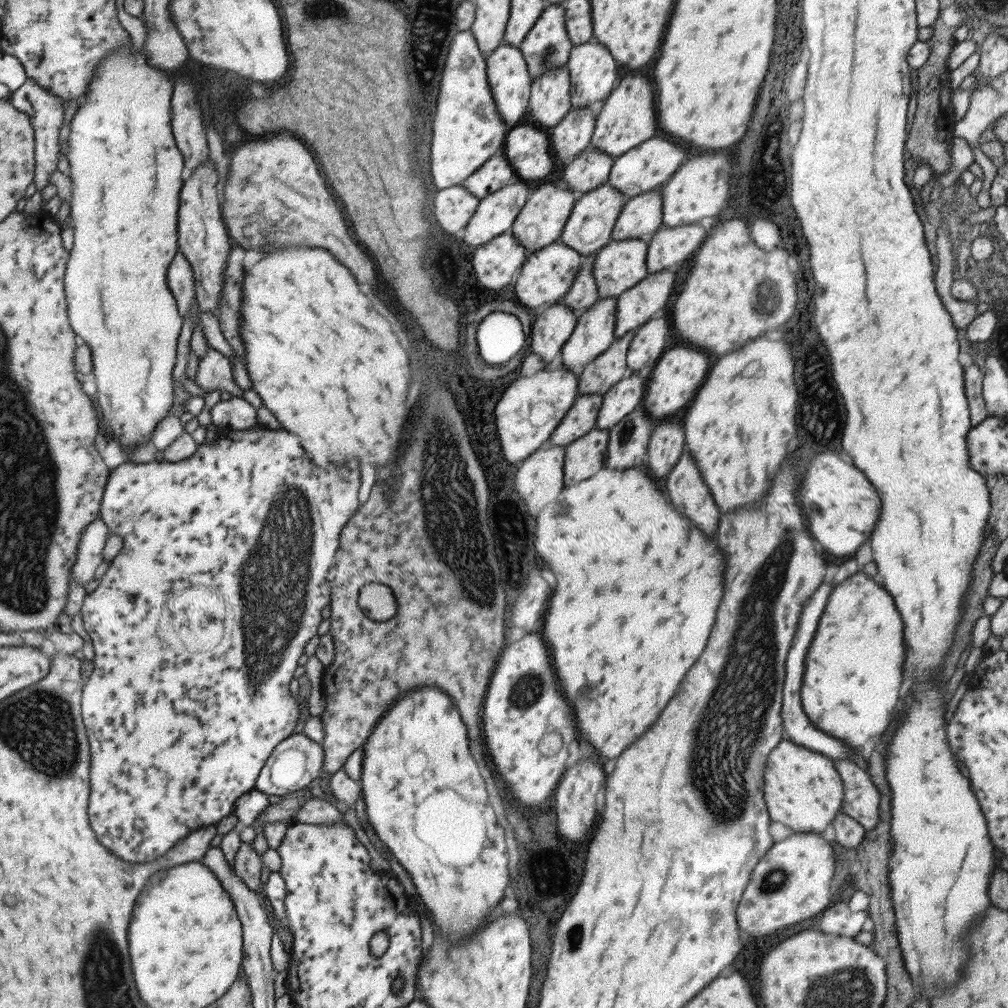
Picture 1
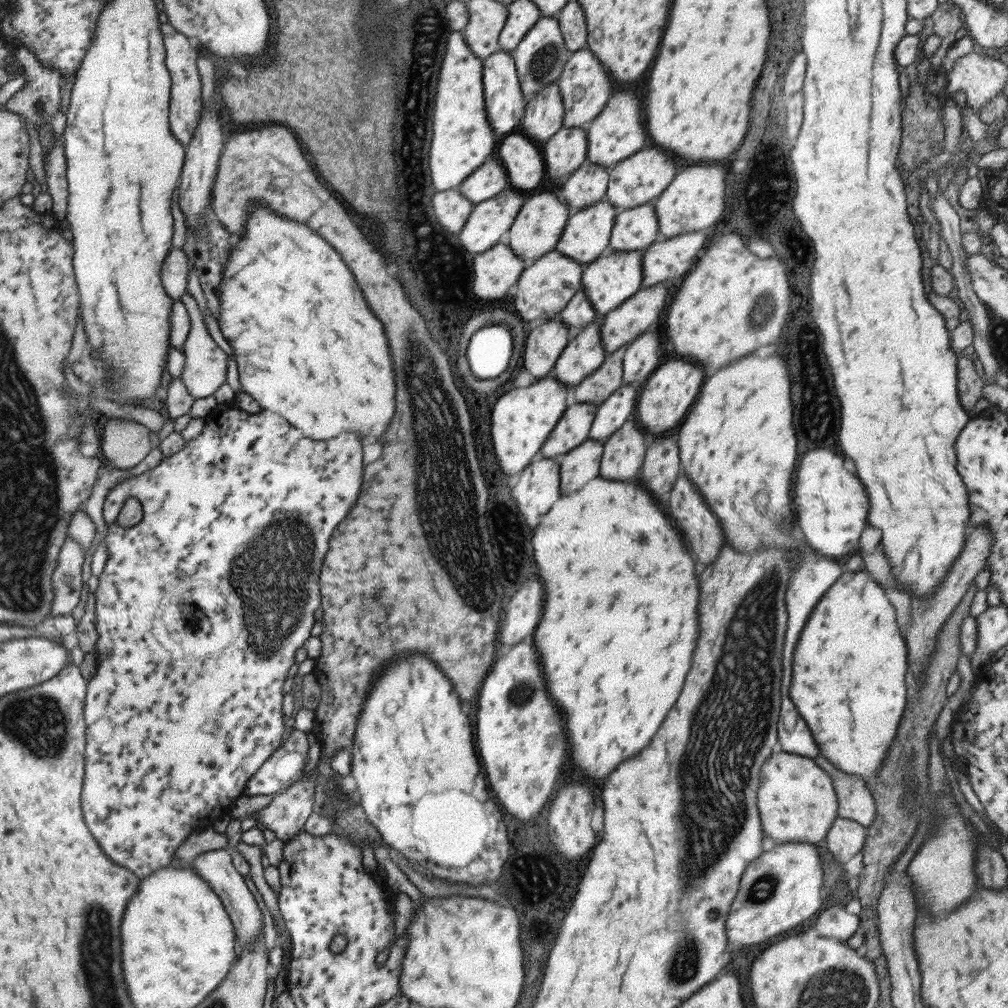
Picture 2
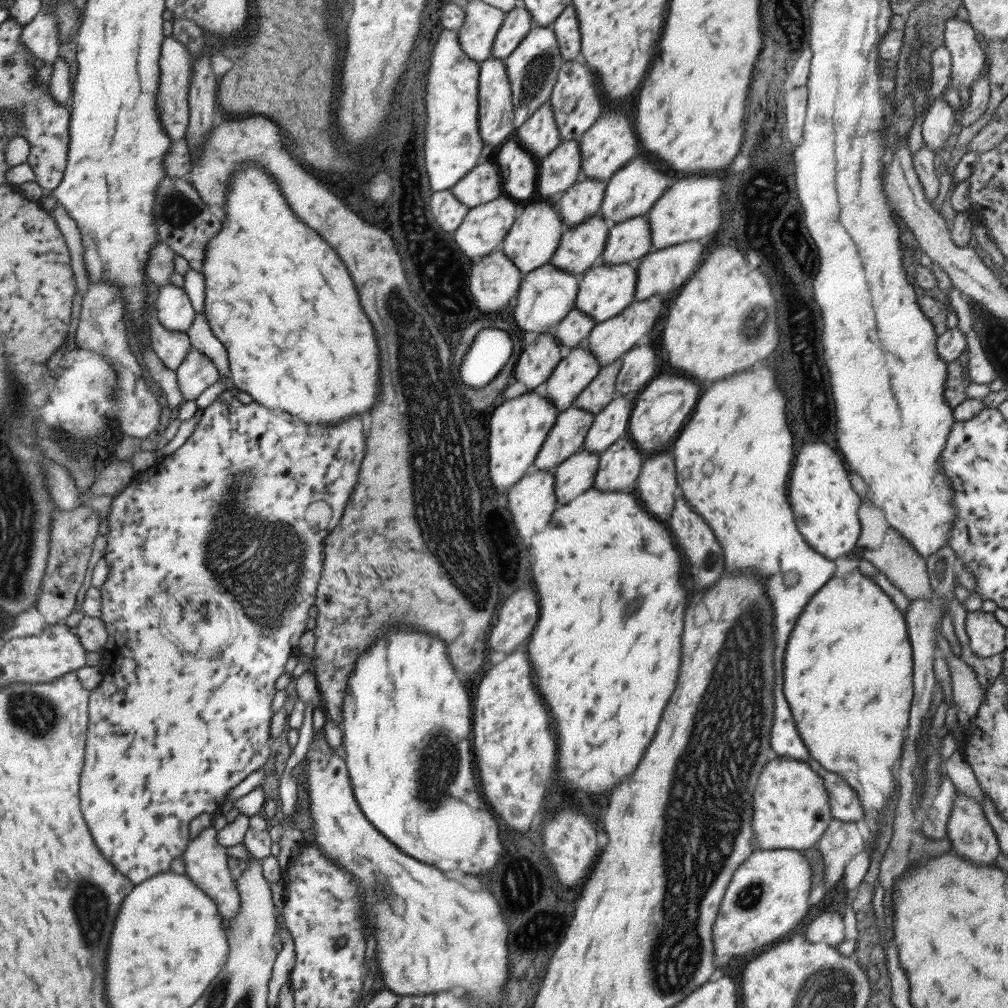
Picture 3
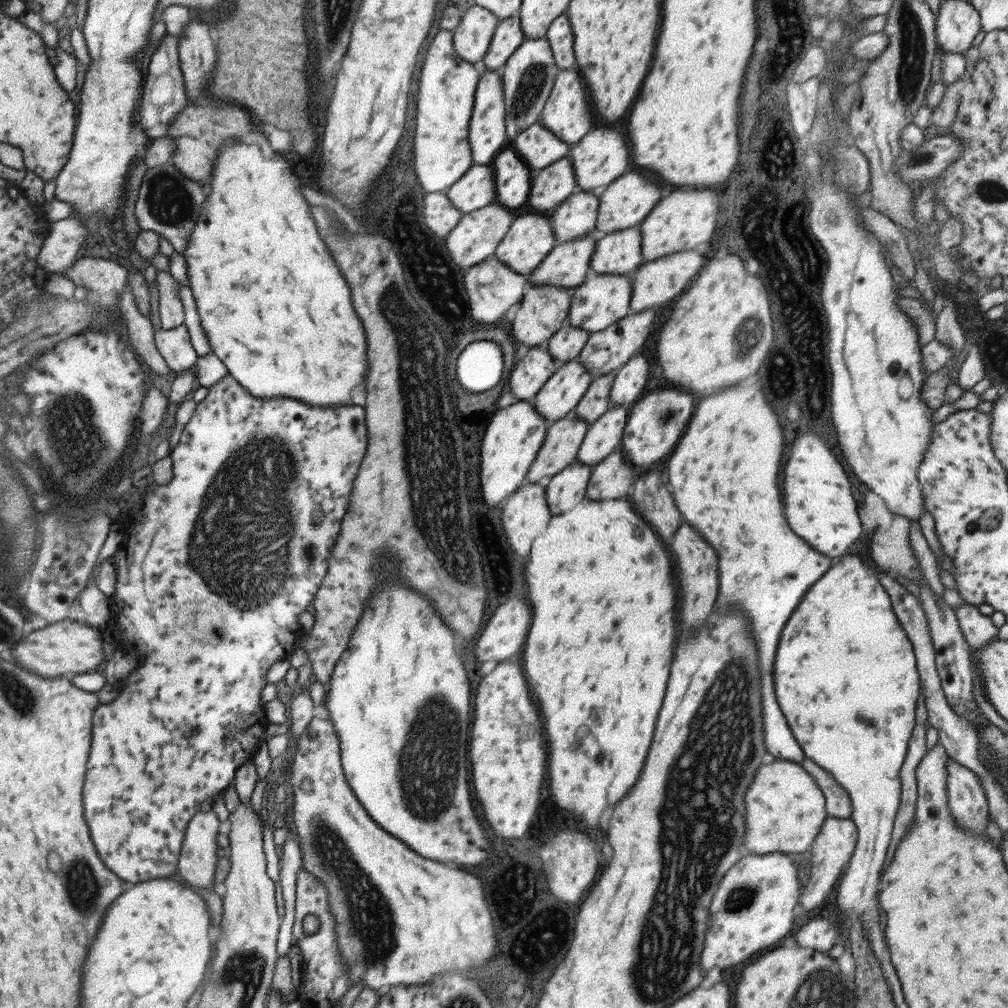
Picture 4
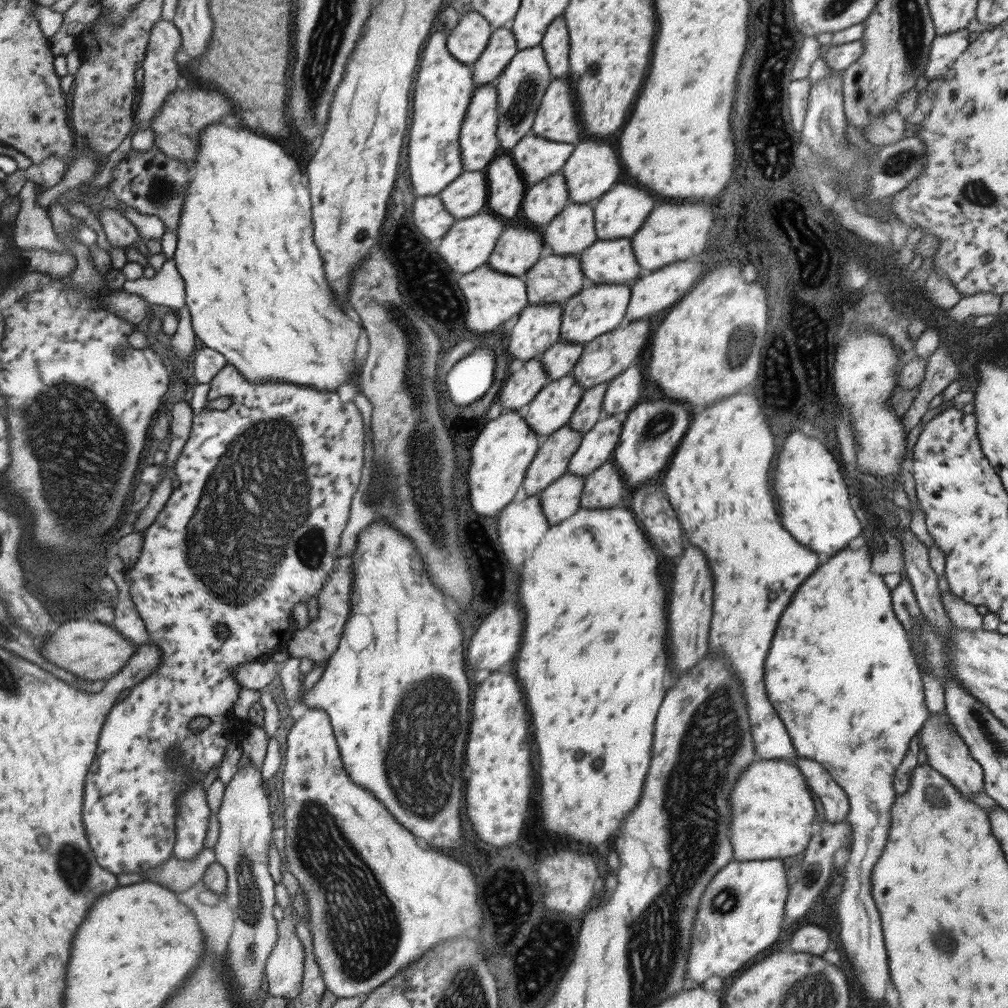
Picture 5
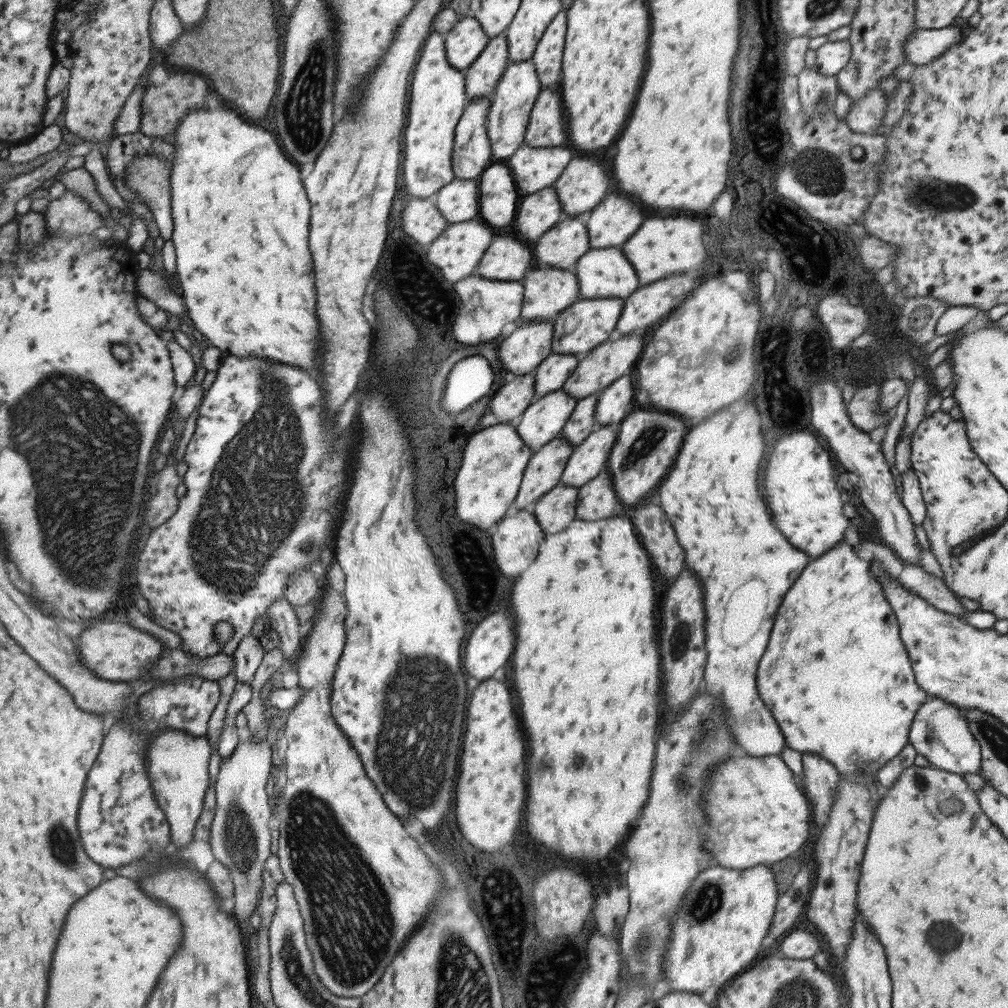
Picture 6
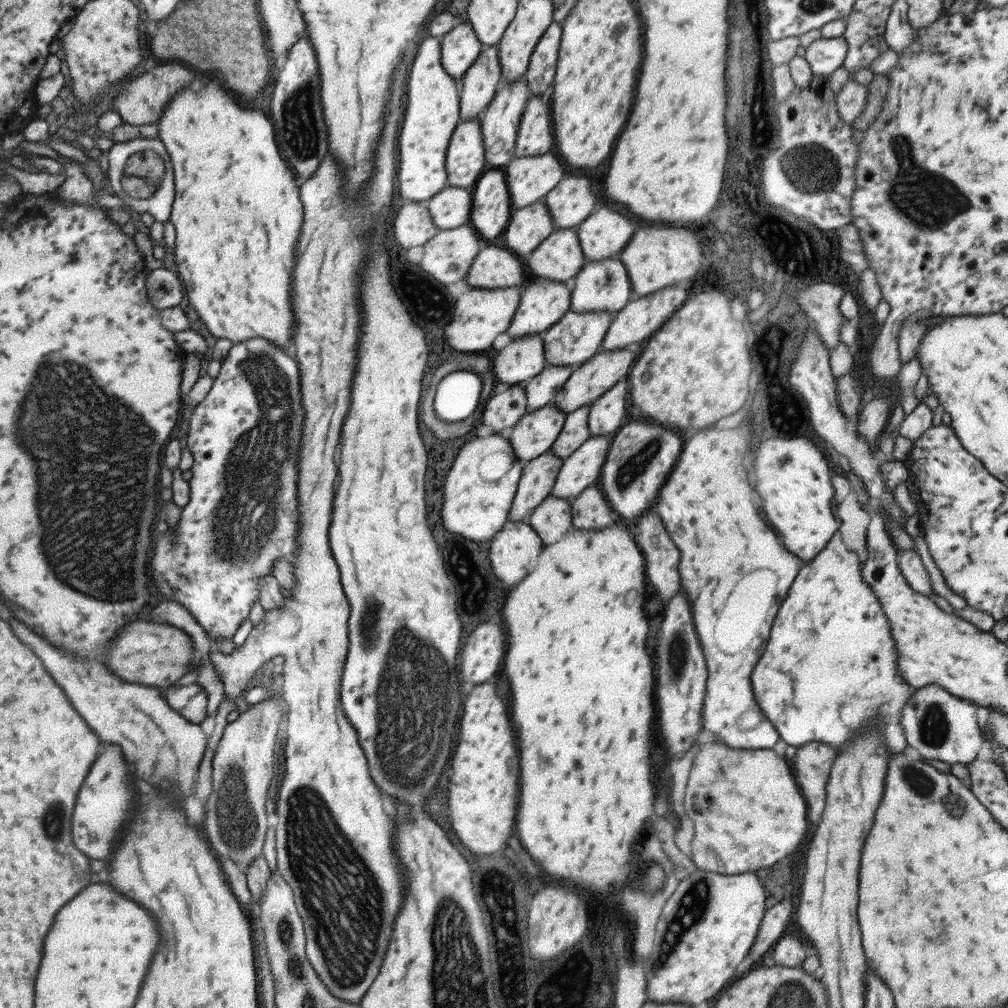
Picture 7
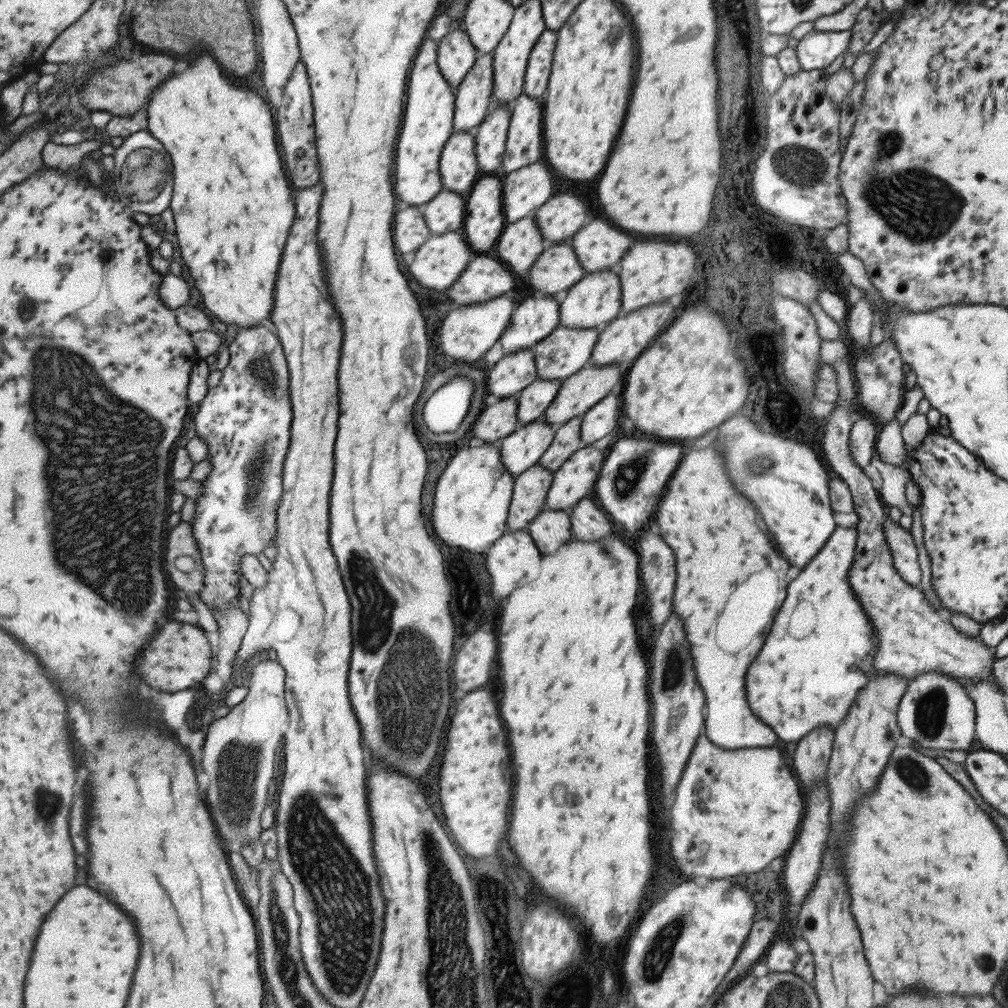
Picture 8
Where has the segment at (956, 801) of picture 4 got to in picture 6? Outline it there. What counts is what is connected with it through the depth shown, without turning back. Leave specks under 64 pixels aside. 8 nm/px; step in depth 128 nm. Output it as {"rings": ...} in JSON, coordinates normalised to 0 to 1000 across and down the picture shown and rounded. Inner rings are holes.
{"rings":[[[921,690],[909,704],[910,708],[904,714],[901,730],[901,738],[908,747],[920,753],[928,763],[951,770],[960,767],[971,769],[971,738],[959,724],[959,714],[951,702],[933,691]]]}

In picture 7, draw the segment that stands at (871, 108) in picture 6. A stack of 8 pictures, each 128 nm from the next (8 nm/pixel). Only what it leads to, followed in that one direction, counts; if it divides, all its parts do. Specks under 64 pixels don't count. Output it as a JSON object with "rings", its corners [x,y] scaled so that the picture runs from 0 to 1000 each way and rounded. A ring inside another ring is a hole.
{"rings":[[[842,77],[833,89],[827,93],[829,110],[832,112],[834,119],[844,125],[845,121],[853,116],[855,109],[858,107],[859,95],[859,85]]]}

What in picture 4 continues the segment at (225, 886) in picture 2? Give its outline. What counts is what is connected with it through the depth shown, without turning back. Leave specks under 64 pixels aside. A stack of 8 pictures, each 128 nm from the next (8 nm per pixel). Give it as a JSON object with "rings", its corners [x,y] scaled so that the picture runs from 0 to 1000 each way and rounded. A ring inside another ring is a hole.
{"rings":[[[199,805],[191,807],[186,814],[175,863],[188,879],[209,882],[218,887],[218,880],[210,875],[213,863],[216,813],[213,807]]]}

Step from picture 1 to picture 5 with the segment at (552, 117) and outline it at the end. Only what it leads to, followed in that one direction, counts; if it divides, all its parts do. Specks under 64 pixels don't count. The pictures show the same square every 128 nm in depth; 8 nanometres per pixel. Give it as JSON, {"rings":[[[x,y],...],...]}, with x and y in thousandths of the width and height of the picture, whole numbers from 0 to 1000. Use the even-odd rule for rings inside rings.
{"rings":[[[524,132],[505,154],[523,186],[555,171],[569,148],[569,142],[549,141]]]}

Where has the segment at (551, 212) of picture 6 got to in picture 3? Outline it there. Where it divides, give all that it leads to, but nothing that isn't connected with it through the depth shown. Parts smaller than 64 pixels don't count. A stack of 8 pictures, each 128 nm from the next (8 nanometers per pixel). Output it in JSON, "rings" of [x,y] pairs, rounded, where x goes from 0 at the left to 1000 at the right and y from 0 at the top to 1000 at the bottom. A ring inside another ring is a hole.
{"rings":[[[557,138],[555,145],[536,158],[533,164],[533,194],[542,200],[551,200],[568,185],[575,171],[573,143],[570,138]]]}

